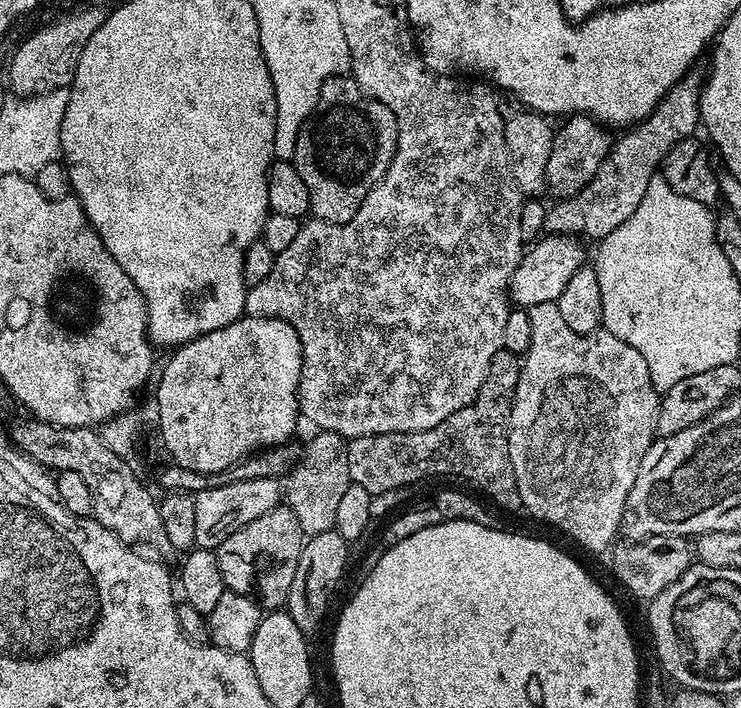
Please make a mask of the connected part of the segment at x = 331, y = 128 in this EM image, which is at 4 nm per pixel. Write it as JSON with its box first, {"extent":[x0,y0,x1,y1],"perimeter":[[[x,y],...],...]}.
{"extent":[290,74,396,224],"perimeter":[[[343,74],[332,75],[322,82],[315,114],[298,130],[297,146],[290,162],[298,170],[302,182],[306,182],[306,190],[310,190],[311,215],[331,224],[345,224],[358,214],[358,206],[362,206],[369,187],[386,174],[395,153],[396,115],[382,106],[382,102],[365,96],[351,74]]]}

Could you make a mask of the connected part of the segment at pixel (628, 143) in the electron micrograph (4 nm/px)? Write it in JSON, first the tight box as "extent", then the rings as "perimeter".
{"extent":[544,72,702,242],"perimeter":[[[687,72],[674,86],[670,86],[655,110],[639,124],[631,125],[621,135],[625,136],[613,143],[602,166],[598,166],[598,174],[590,178],[587,186],[578,190],[578,194],[557,199],[556,205],[548,208],[544,223],[545,233],[599,242],[618,230],[618,226],[622,226],[622,222],[626,222],[626,218],[630,218],[630,214],[638,210],[638,202],[642,202],[646,186],[650,186],[650,182],[661,171],[666,154],[678,142],[696,136],[701,127],[702,76],[698,72]]]}

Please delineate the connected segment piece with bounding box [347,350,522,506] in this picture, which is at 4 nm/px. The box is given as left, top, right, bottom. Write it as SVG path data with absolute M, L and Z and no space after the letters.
M501 350L471 404L450 414L450 418L430 430L351 437L347 446L352 483L379 494L392 492L403 484L416 484L427 476L453 476L456 480L465 480L469 484L465 485L481 497L489 496L500 504L519 505L520 495L508 449L508 419L521 363L521 357Z

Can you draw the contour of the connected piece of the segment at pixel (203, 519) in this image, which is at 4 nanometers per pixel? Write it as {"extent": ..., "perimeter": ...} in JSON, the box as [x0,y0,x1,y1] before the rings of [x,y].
{"extent":[194,478,282,549],"perimeter":[[[250,478],[246,482],[230,482],[230,486],[217,486],[195,493],[194,502],[196,547],[215,549],[228,536],[236,536],[239,528],[247,529],[254,518],[262,518],[282,500],[282,484],[279,479]]]}

